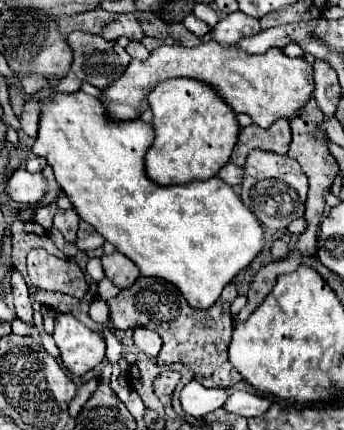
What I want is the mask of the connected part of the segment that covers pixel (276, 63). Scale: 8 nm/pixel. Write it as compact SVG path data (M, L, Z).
M209 40L195 48L163 44L155 48L145 62L131 60L125 74L117 78L111 88L103 90L101 102L107 106L113 120L135 120L147 110L147 94L159 82L175 76L191 76L211 84L235 112L249 114L261 128L269 128L279 118L293 120L299 116L303 104L307 104L315 90L313 66L305 58L289 58L281 48L271 48L263 54L249 54Z

